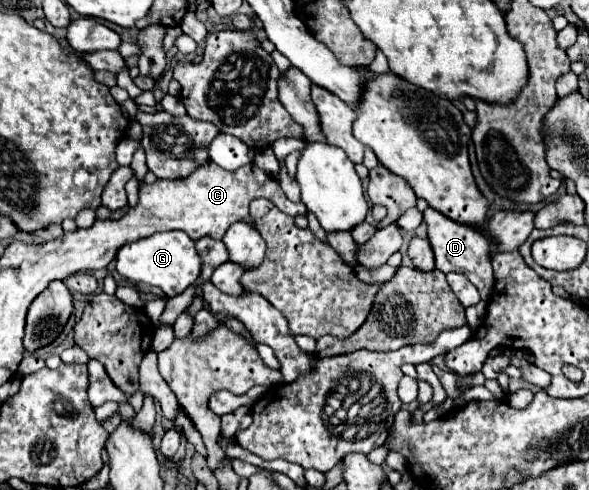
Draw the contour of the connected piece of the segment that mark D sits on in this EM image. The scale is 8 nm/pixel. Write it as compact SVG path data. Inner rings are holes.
M431 207L423 213L423 219L429 227L427 237L429 237L433 253L435 253L437 269L443 271L443 273L461 273L461 275L465 275L477 287L477 291L481 293L481 299L487 301L491 291L493 291L493 285L495 285L487 237L483 233L479 233L477 229L473 229L473 227L467 227L467 225L451 221L449 217L443 217L441 213L437 213Z

